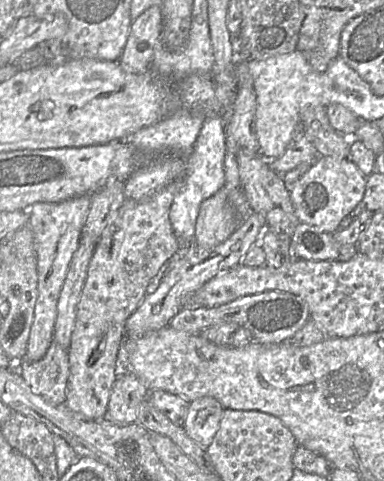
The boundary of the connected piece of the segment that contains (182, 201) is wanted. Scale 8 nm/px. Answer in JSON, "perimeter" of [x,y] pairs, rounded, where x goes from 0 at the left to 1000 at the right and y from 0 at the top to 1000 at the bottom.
{"perimeter":[[[578,237],[539,241],[531,247],[505,314],[487,331],[484,358],[443,432],[443,459],[451,478],[482,511],[505,503],[510,462],[526,420],[586,385],[589,314],[589,260]]]}

